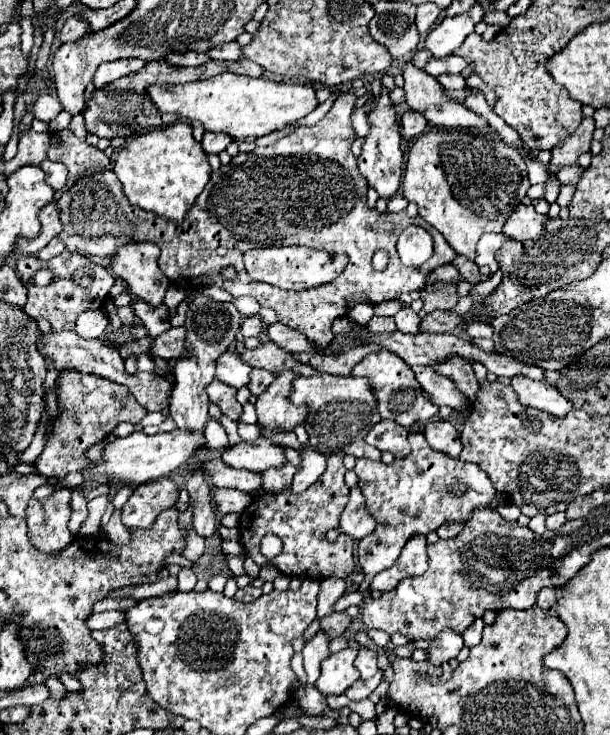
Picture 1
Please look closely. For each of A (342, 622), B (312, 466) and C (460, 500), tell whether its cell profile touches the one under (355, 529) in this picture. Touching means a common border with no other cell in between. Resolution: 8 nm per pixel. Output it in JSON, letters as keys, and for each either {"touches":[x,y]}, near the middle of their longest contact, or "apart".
{"A":"apart","B":"apart","C":{"touches":[368,511]}}

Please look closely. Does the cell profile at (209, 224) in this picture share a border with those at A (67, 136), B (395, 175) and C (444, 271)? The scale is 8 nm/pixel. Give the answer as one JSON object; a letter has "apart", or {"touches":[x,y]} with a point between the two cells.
{"A":{"touches":[94,172]},"B":{"touches":[361,173]},"C":{"touches":[436,268]}}

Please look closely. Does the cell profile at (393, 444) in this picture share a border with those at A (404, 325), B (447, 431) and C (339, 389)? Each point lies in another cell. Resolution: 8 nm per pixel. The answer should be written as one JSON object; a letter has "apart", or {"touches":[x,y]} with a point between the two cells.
{"A":"apart","B":"apart","C":{"touches":[370,428]}}

